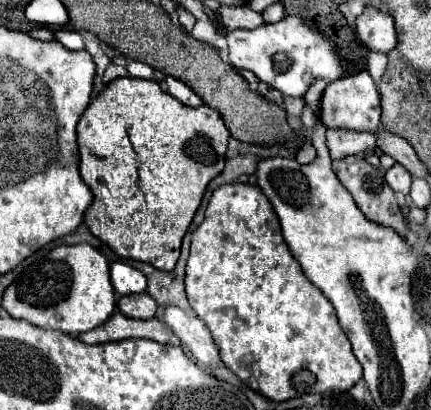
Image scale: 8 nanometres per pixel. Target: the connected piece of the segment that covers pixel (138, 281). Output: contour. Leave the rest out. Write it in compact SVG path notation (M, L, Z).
M114 262L110 266L110 278L112 286L118 294L138 294L146 290L146 278L140 270L124 264L124 262Z

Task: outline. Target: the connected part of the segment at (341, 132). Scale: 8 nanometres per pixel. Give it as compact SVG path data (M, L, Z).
M328 128L326 146L330 150L332 160L342 160L346 156L374 150L376 148L376 134L346 130L346 128Z

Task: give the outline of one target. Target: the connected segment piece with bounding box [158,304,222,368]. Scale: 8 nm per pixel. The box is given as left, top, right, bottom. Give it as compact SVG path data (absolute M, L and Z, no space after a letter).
M168 304L168 306L160 308L158 320L162 320L164 324L168 324L172 328L174 336L184 346L188 346L188 350L194 354L194 358L198 362L208 364L212 368L220 368L222 366L220 350L216 346L214 338L210 336L206 324L198 316Z

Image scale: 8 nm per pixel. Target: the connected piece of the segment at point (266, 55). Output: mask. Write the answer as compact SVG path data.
M286 16L276 24L262 24L254 30L232 30L226 34L226 40L228 40L228 48L230 48L230 62L236 68L250 70L260 82L266 82L268 86L280 90L284 96L302 98L306 94L306 90L310 88L310 84L314 84L318 78L322 78L326 82L334 82L344 76L350 76L350 72L344 66L344 60L338 54L338 46L326 34L322 34L318 28L308 26L300 16Z

